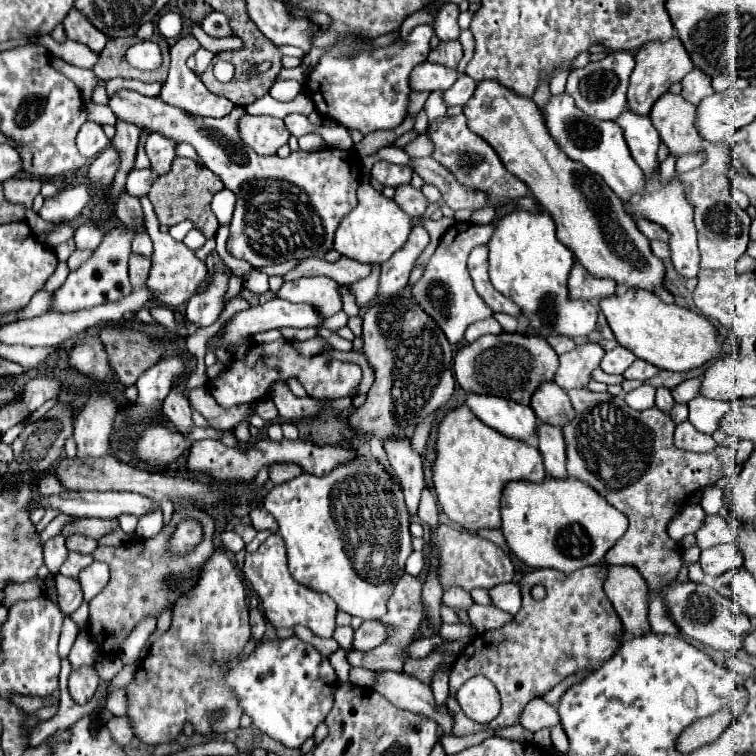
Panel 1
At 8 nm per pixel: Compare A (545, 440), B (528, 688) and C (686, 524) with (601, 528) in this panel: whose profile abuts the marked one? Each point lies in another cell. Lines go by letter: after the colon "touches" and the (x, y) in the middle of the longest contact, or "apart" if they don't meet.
A: touches (556, 478)
B: touches (567, 573)
C: apart

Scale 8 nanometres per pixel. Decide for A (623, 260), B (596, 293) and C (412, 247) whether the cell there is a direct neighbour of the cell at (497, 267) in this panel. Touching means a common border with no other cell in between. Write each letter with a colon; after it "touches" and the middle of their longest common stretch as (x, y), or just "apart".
A: touches (555, 232)
B: touches (567, 288)
C: apart

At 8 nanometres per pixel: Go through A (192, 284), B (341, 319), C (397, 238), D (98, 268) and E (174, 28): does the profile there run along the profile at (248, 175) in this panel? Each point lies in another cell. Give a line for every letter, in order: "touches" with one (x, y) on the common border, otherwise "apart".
A: apart
B: apart
C: touches (345, 214)
D: apart
E: apart

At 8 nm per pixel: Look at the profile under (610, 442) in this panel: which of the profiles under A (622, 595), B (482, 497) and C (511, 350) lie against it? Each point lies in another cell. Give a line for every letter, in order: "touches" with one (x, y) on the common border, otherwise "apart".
A: touches (635, 569)
B: apart
C: apart

